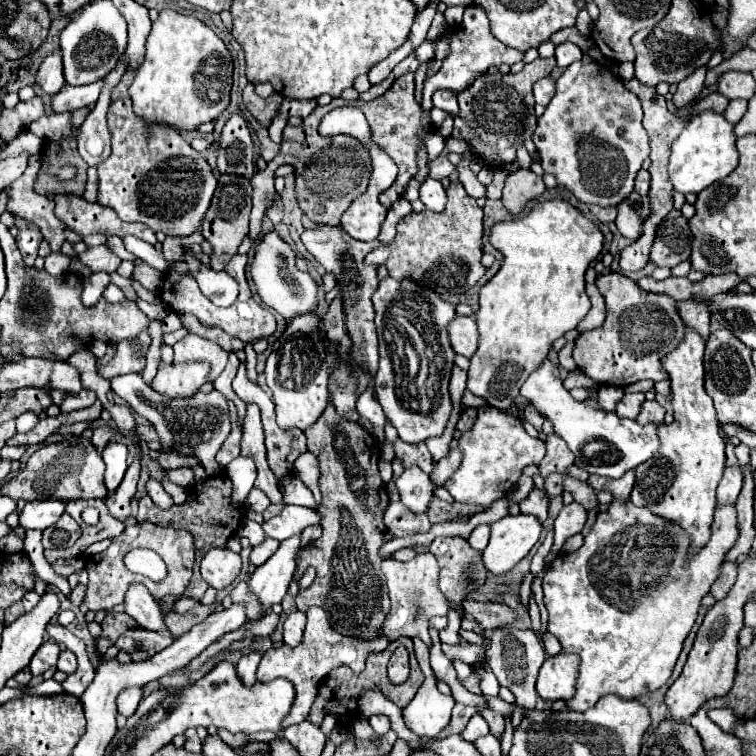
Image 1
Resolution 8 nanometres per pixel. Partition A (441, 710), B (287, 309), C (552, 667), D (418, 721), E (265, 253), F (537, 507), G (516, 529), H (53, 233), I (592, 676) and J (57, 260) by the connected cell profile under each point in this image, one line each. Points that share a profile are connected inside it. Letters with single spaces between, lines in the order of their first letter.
A D
B E
C
F
G
H
I
J

